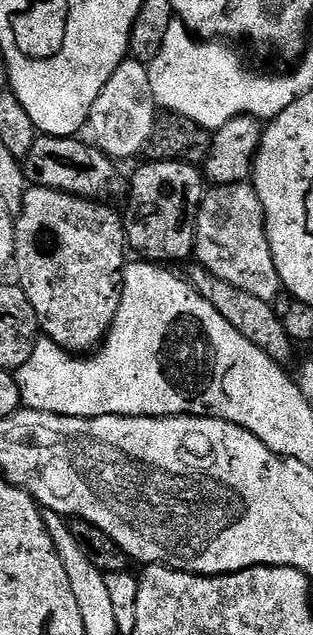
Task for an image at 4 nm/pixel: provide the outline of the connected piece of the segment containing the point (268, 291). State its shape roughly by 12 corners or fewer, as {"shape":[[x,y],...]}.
{"shape":[[251,183],[205,192],[194,257],[275,302],[282,286]]}

